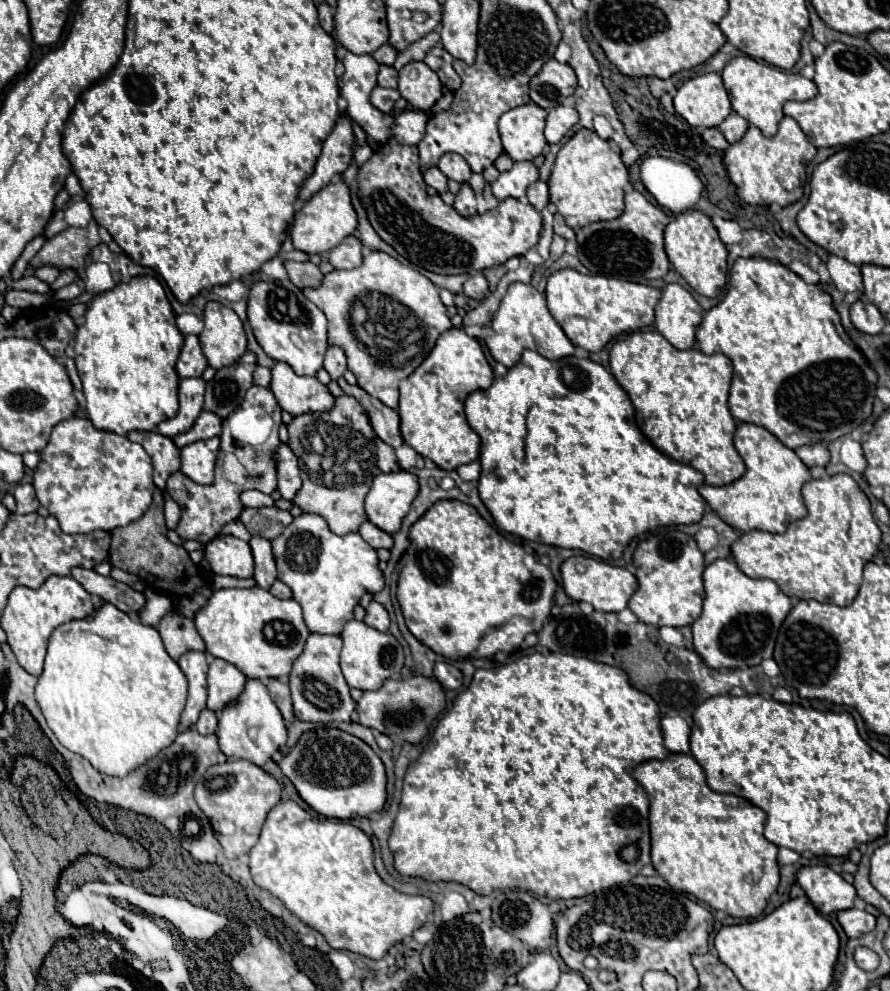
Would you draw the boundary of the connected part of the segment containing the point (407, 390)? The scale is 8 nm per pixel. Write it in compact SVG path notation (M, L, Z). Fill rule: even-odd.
M462 328L442 332L434 350L424 358L424 362L400 382L398 414L404 444L448 472L478 460L480 436L466 422L464 400L470 392L488 388L492 380L492 368L476 338L468 336Z

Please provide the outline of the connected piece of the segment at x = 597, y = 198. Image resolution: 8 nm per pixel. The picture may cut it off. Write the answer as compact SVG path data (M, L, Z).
M582 128L560 148L556 162L550 170L550 178L548 178L550 204L556 208L558 214L562 214L562 218L566 218L566 224L570 228L578 230L592 222L618 218L624 210L624 186L626 184L628 184L628 168L622 164L620 154L612 150L608 140L602 140L602 138L598 138L596 132Z

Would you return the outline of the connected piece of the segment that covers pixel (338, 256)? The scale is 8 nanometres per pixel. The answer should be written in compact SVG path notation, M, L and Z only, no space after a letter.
M346 236L342 244L328 252L328 262L336 270L350 270L352 266L362 264L362 244L356 236Z

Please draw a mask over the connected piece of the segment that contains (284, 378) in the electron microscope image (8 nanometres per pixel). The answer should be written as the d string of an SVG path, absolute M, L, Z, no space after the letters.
M276 362L270 372L270 392L278 400L278 406L292 416L328 412L332 408L334 396L314 376L298 376L286 362Z

